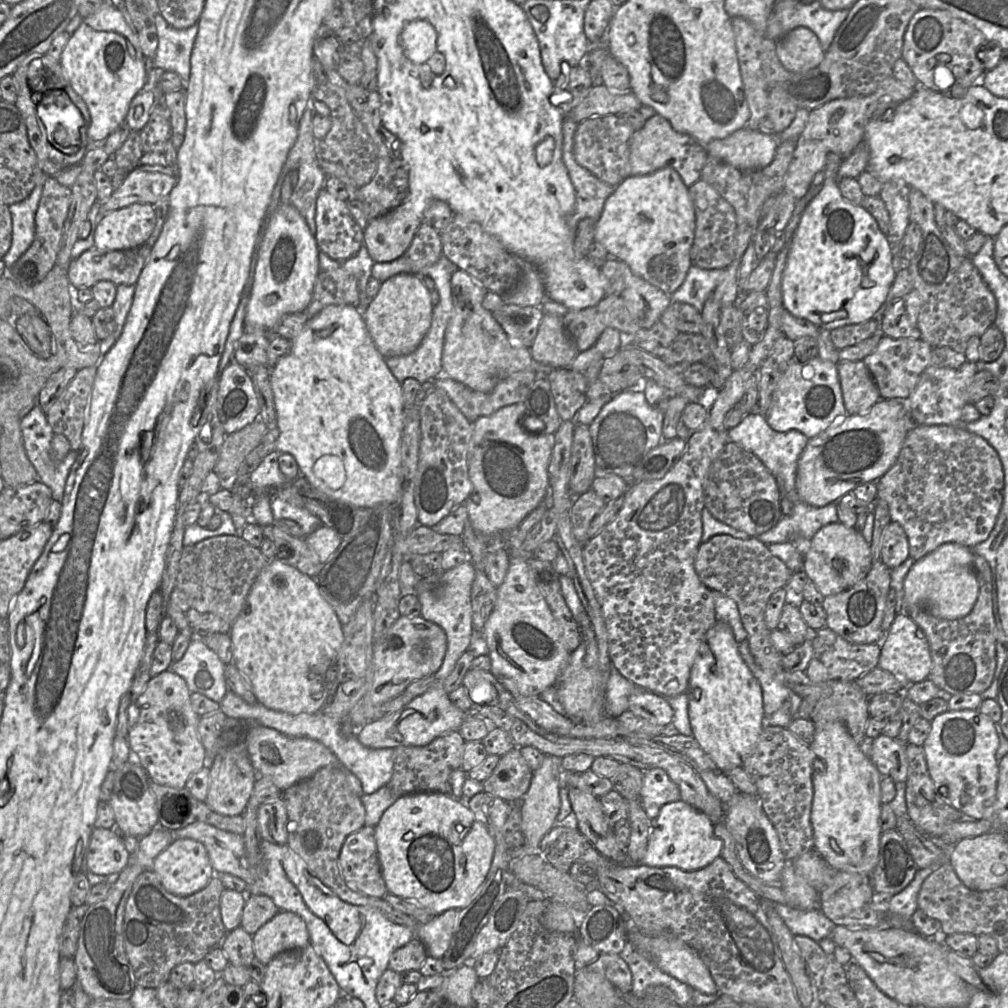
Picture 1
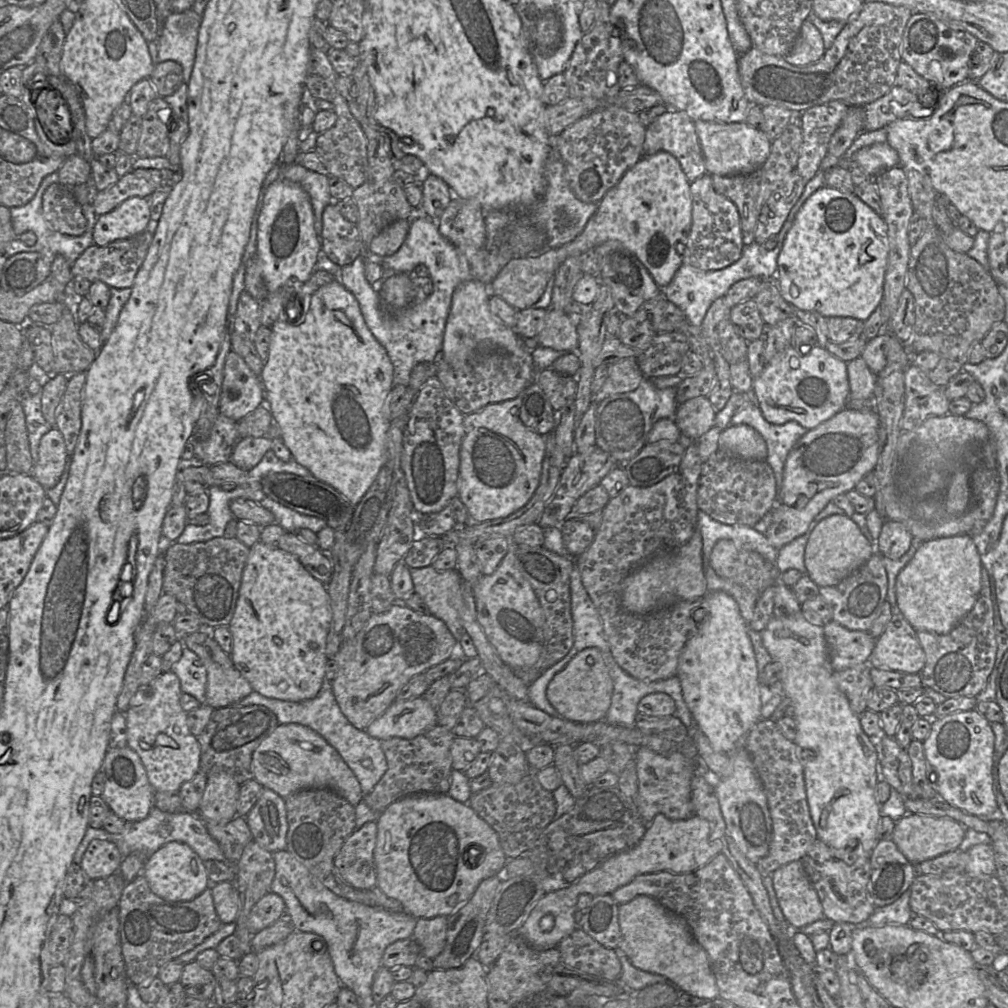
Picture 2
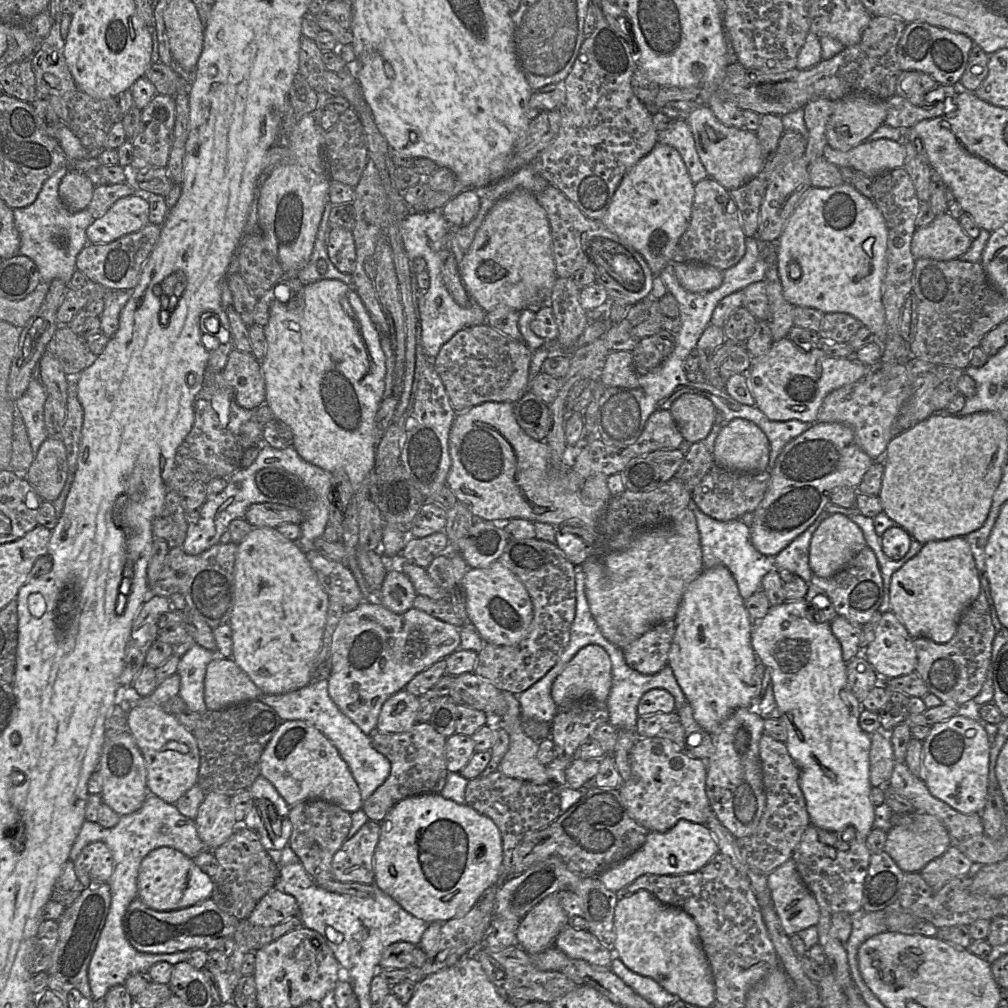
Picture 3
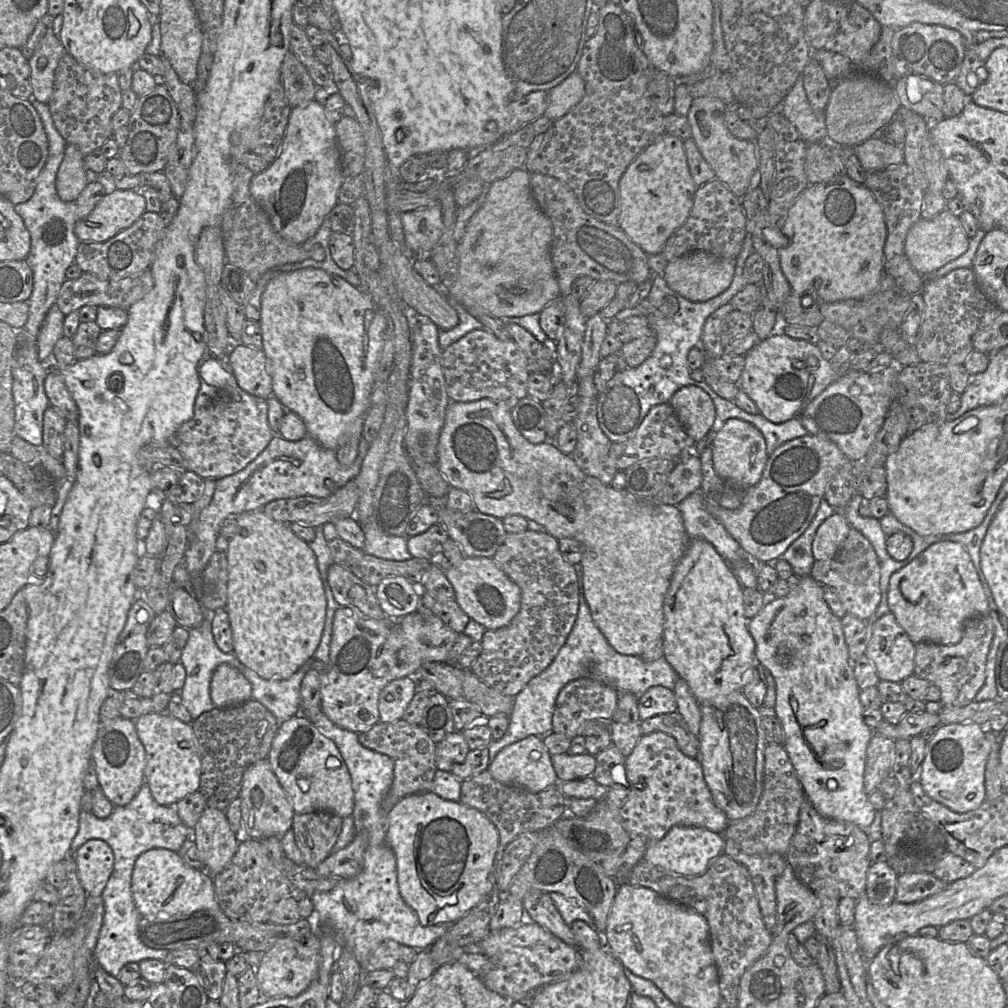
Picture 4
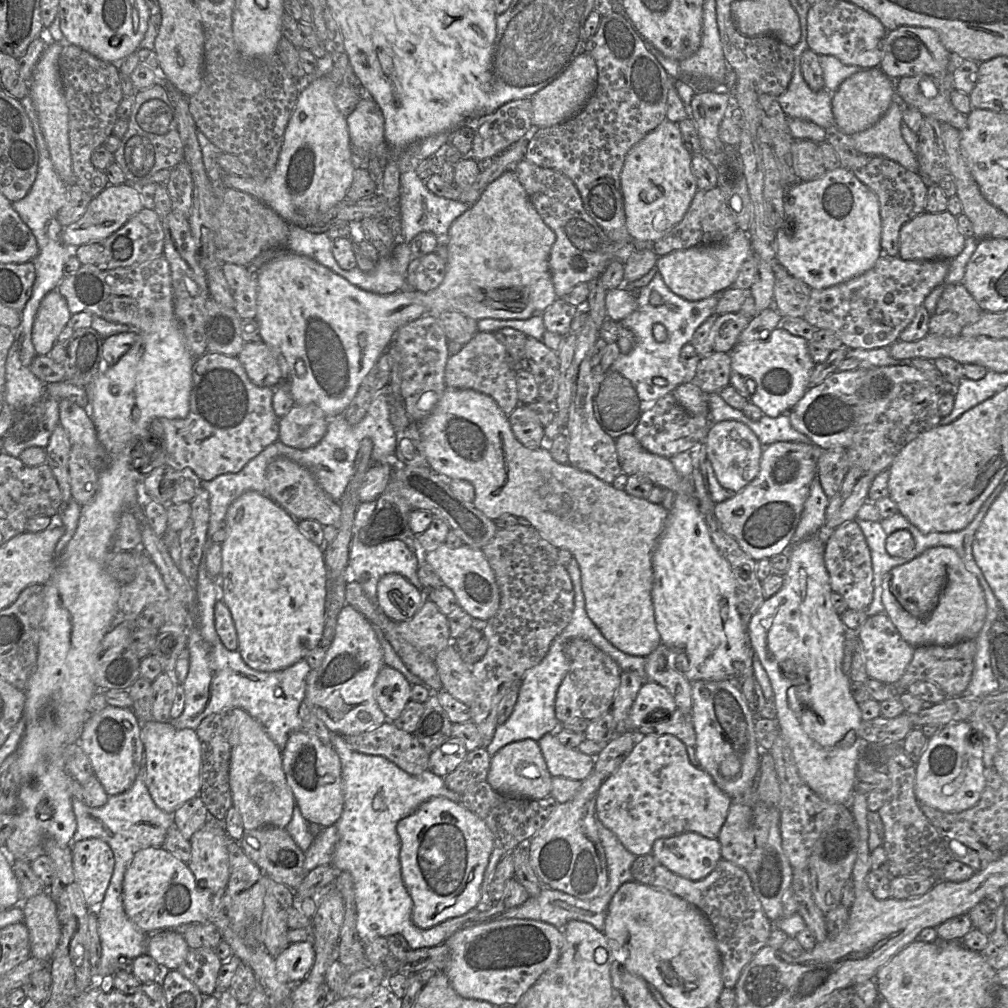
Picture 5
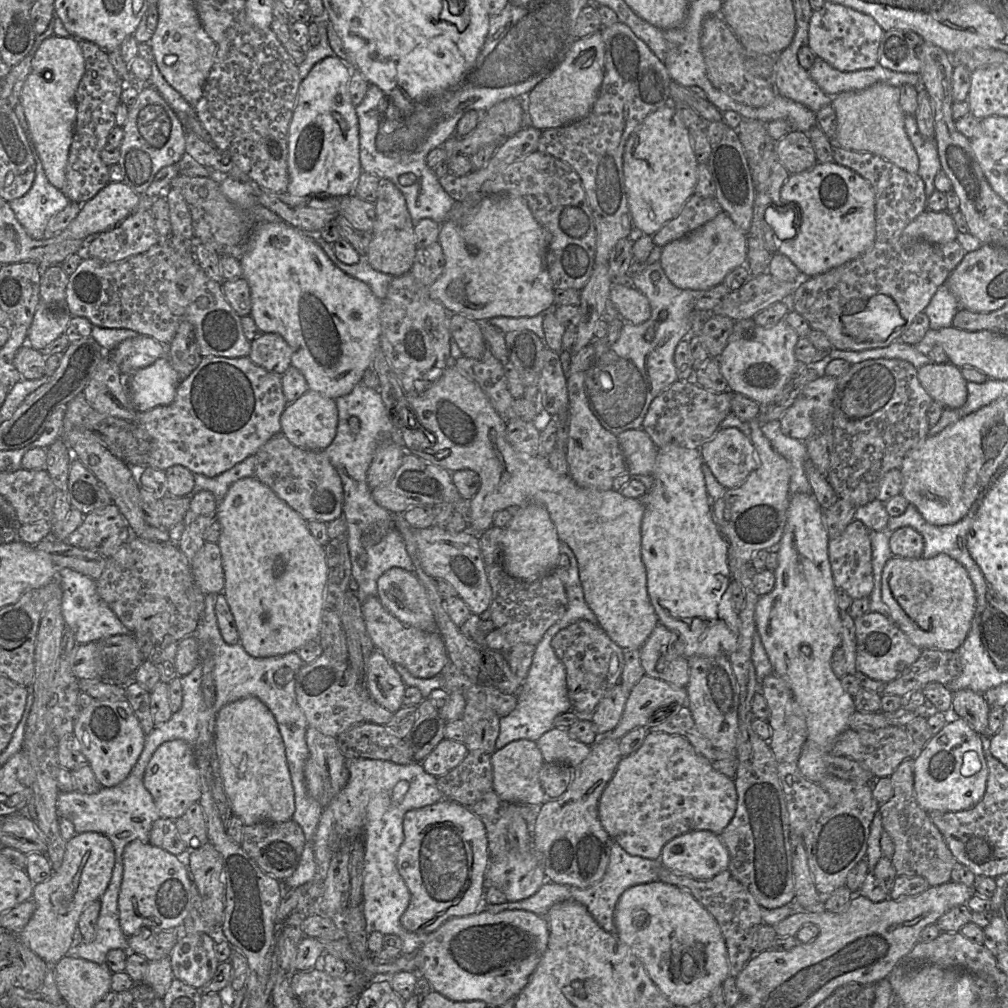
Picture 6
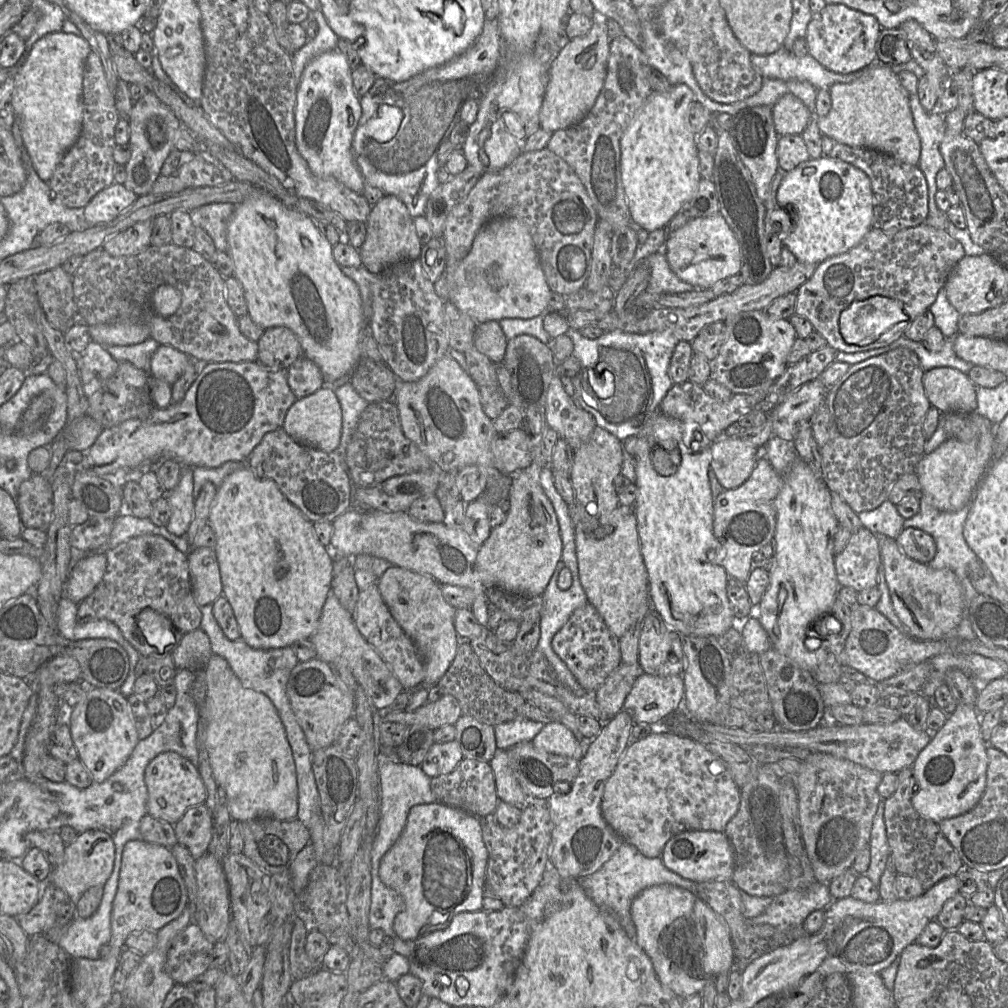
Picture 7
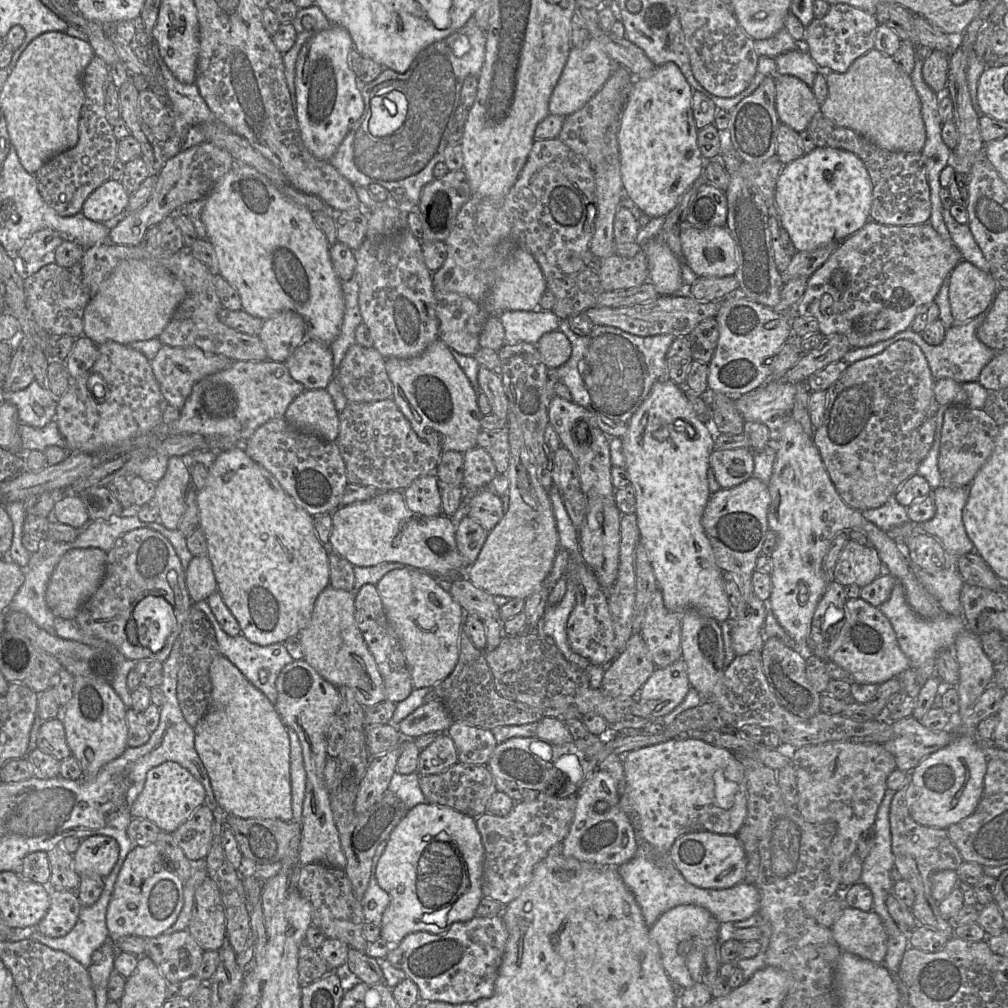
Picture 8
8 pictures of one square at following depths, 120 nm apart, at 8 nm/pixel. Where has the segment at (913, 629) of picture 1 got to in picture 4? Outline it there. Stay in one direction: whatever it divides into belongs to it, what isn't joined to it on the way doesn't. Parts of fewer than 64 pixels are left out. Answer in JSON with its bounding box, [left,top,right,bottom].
[865,612,915,683]

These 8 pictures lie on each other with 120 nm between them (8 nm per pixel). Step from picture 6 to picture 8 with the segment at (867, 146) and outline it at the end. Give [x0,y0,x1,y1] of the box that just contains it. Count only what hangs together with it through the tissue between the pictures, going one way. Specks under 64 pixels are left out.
[820,48,926,153]

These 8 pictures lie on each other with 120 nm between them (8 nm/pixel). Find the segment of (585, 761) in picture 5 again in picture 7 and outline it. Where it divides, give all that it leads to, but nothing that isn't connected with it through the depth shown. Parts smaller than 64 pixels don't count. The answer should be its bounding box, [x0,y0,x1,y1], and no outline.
[531,721,583,759]

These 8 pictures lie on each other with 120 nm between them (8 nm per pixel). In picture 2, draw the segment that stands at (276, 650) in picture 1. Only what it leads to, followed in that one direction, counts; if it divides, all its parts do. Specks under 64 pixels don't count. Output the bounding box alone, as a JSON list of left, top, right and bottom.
[228,541,332,701]

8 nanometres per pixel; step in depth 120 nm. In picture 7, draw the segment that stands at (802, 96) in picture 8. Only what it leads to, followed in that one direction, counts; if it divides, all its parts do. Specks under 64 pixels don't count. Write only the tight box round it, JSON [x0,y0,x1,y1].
[773,93,815,136]

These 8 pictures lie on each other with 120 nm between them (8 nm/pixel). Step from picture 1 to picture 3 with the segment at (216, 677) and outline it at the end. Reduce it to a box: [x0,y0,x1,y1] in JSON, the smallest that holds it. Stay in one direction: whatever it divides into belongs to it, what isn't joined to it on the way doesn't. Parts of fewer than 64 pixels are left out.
[177,643,224,714]

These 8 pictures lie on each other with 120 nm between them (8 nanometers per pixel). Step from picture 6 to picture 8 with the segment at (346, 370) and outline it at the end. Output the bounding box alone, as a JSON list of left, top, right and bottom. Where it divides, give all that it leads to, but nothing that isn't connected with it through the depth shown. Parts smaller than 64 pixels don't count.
[201,160,345,345]

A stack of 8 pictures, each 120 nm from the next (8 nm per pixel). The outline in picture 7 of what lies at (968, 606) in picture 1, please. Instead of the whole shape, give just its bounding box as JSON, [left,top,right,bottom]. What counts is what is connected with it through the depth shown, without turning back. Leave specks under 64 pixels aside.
[878,536,965,641]

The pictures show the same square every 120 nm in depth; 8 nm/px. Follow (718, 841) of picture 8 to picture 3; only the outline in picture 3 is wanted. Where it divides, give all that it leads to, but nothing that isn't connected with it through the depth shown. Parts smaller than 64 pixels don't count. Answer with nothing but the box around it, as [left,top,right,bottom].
[596,819,719,899]

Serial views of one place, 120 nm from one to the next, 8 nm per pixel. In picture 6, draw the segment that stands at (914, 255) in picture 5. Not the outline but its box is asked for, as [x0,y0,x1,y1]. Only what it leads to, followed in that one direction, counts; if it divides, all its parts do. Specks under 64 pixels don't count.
[903,210,957,244]

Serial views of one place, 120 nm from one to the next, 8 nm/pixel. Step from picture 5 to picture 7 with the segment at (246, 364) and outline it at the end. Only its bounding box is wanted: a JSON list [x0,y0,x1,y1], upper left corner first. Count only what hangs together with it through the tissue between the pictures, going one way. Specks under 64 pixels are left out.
[257,326,302,368]

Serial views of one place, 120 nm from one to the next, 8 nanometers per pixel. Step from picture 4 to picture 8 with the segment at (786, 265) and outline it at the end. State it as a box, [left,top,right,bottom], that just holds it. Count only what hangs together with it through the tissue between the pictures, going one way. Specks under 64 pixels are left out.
[776,147,873,252]

